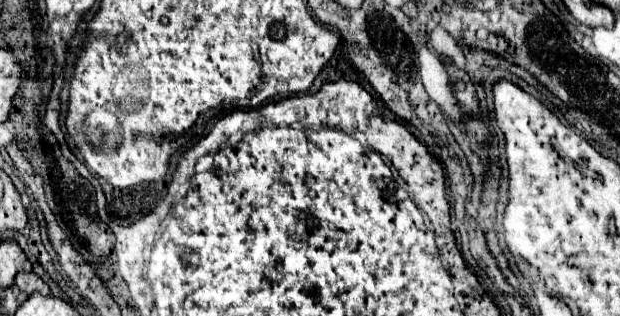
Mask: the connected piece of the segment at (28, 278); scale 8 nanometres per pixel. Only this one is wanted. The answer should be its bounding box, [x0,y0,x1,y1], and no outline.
[19,273,49,295]

